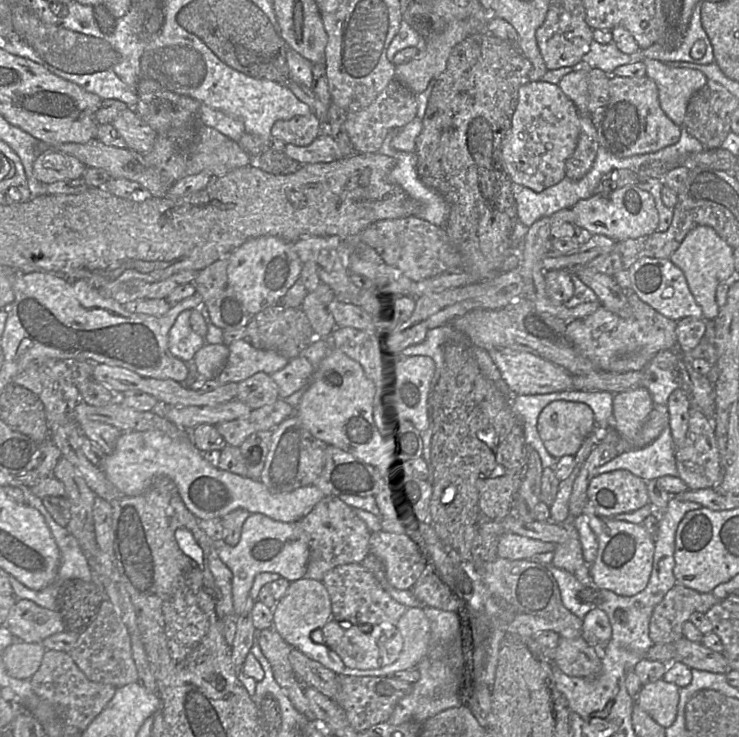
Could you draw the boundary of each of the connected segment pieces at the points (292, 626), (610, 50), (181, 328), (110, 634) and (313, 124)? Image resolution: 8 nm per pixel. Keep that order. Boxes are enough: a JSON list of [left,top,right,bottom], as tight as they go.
[[273,577,332,645],[582,40,642,75],[169,310,206,362],[69,599,138,688],[271,113,322,146]]

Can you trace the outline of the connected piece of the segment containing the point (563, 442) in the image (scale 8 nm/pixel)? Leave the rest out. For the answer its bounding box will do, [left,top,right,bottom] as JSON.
[537,400,594,460]

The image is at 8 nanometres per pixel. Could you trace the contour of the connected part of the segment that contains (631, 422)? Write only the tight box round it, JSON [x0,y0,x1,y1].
[614,386,654,441]

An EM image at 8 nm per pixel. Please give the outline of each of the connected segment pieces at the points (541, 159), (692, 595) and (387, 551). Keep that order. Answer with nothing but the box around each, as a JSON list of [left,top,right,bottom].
[[502,81,580,192],[650,584,721,644],[369,532,427,590]]

